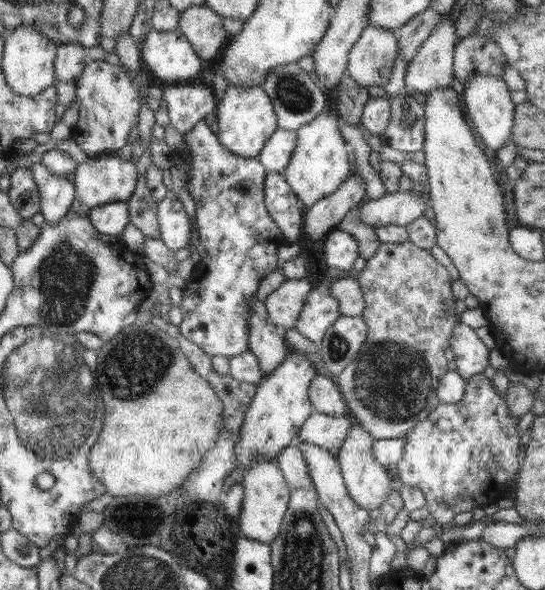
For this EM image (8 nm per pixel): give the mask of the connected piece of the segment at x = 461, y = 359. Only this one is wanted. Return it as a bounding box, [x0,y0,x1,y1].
[449,323,490,382]

